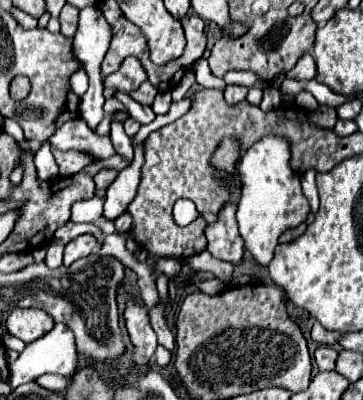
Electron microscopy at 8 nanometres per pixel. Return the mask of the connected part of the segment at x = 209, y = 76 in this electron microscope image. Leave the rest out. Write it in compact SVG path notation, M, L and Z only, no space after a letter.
M200 58L192 66L195 71L196 81L202 87L218 89L218 91L222 91L226 87L226 83L220 77L214 77L214 73L211 73L207 59Z

